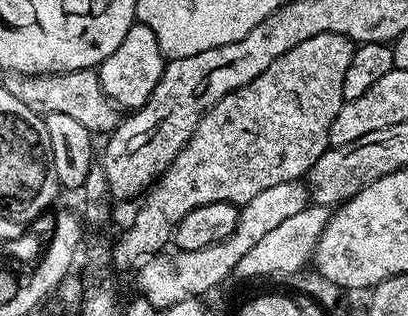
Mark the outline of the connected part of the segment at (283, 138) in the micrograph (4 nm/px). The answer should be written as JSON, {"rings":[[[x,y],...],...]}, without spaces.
{"rings":[[[320,33],[316,37],[308,37],[308,41],[300,41],[300,45],[284,53],[284,57],[276,57],[276,61],[272,61],[272,65],[268,65],[256,81],[228,93],[219,103],[212,105],[212,109],[208,109],[196,125],[186,147],[176,153],[174,160],[149,188],[150,196],[135,213],[130,228],[118,240],[113,240],[113,266],[126,271],[130,266],[133,268],[157,256],[161,252],[158,250],[171,242],[179,221],[200,205],[216,201],[241,205],[252,201],[256,193],[272,189],[272,185],[301,180],[310,172],[315,161],[330,146],[332,121],[343,102],[344,73],[348,69],[348,61],[352,61],[354,48],[355,44],[342,35]]]}

